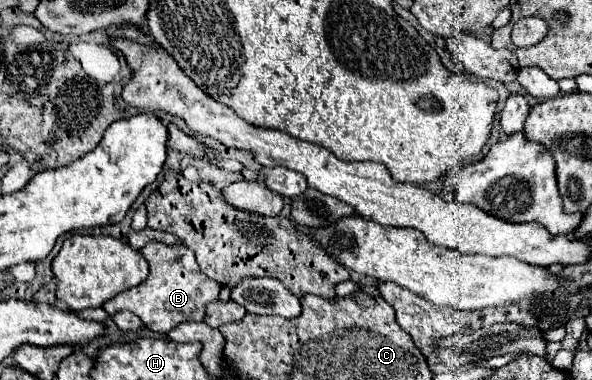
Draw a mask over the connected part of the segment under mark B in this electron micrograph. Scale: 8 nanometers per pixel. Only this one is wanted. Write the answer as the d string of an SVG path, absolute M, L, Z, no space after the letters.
M150 241L146 243L140 253L150 265L150 275L144 283L138 287L132 287L124 291L122 295L112 297L110 301L104 303L104 309L108 315L114 315L118 311L132 311L136 313L144 325L160 335L166 335L174 327L186 321L202 321L206 313L206 305L210 301L218 299L220 285L216 281L210 281L198 267L194 253L188 247L182 245L166 245L160 241Z

